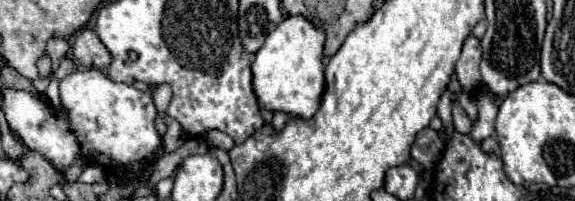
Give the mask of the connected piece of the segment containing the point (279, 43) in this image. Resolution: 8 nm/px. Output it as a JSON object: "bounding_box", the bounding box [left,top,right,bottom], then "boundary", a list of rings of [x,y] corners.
{"bounding_box":[253,17,325,117],"boundary":[[[287,17],[279,27],[269,33],[263,47],[253,55],[253,93],[257,103],[267,111],[283,111],[289,117],[313,117],[319,109],[321,95],[325,89],[323,73],[323,43],[325,35],[311,25],[305,17]]]}

